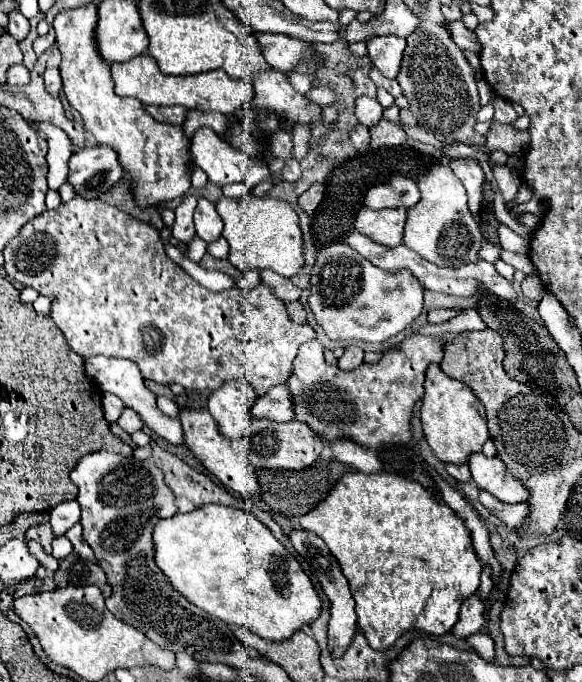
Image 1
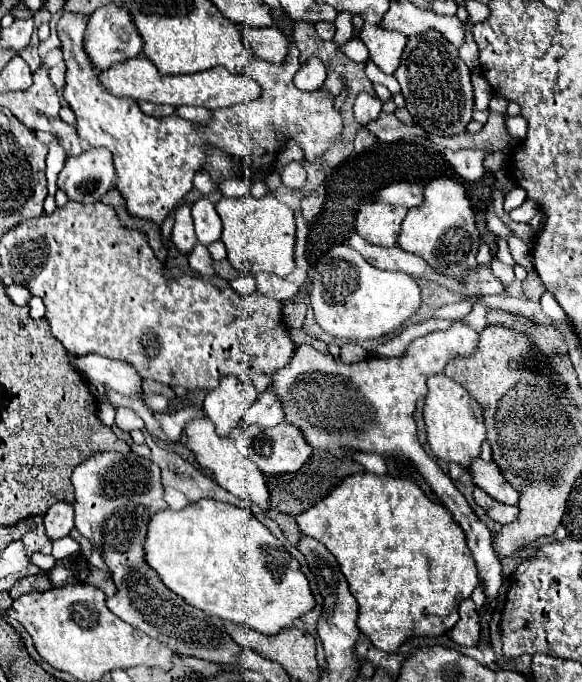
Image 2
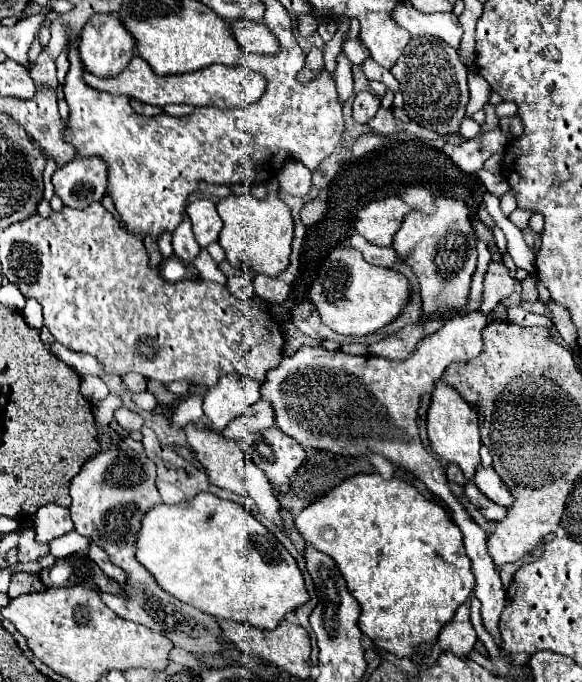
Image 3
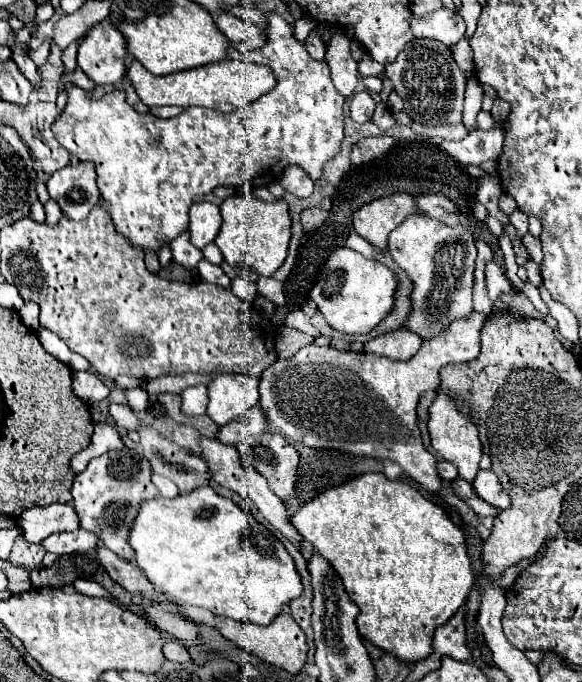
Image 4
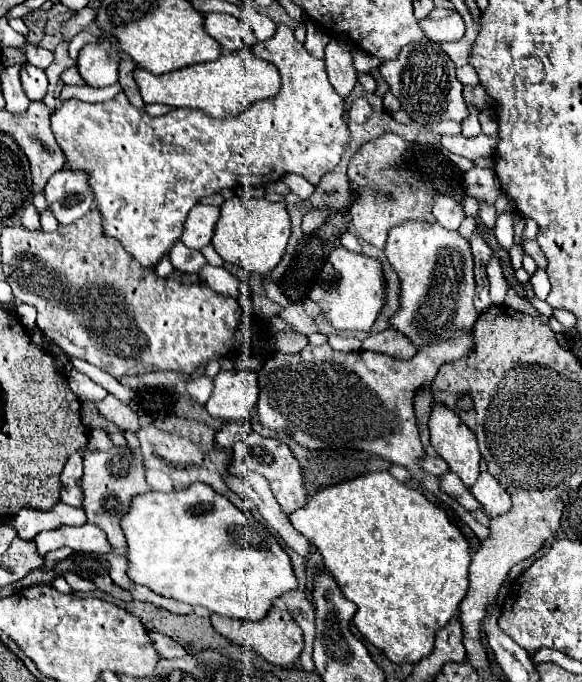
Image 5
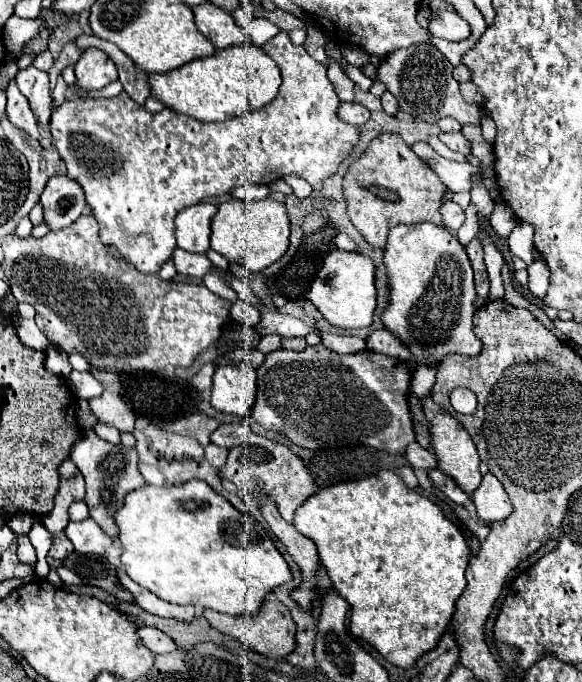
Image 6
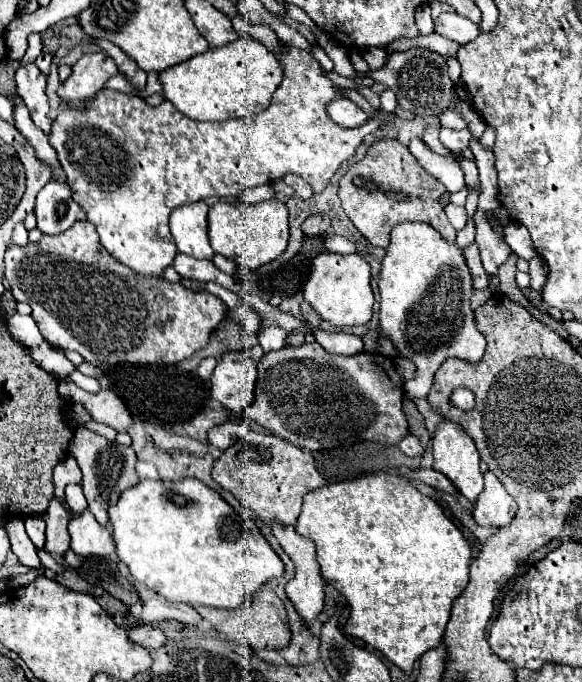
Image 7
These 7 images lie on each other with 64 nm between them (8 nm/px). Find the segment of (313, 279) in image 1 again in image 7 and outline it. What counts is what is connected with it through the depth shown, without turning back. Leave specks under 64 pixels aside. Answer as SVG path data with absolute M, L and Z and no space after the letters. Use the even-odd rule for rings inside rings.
M324 252L312 260L312 272L304 286L304 298L322 316L322 320L344 328L368 324L372 318L374 294L370 286L370 266L360 254L332 254Z

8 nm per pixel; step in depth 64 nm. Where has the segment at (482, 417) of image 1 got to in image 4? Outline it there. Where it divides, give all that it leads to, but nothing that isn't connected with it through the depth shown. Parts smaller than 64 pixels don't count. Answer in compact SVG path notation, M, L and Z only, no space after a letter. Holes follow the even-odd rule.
M442 390L436 392L436 398L430 406L428 432L432 438L432 448L438 452L438 456L452 462L458 468L460 478L464 478L466 482L472 482L476 472L478 472L478 464L480 464L480 456L482 456L482 448L480 448L480 440L478 440L478 428L468 414L458 410L452 396L448 396Z

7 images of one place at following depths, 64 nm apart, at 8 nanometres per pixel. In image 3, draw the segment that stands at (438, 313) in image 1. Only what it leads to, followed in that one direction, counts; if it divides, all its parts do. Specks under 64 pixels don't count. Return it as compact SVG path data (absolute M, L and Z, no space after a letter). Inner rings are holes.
M478 242L478 268L472 276L468 302L460 310L464 316L456 316L452 314L452 310L442 312L442 318L446 318L444 328L440 328L432 336L422 338L408 360L396 362L378 356L344 356L344 352L328 352L324 348L302 346L292 356L284 358L278 368L268 372L266 382L260 386L260 392L264 400L272 402L272 408L276 412L276 426L282 432L288 432L288 436L294 436L304 448L316 448L344 456L380 454L410 470L426 484L432 494L446 502L446 506L452 510L454 522L464 534L466 554L472 560L472 570L476 576L474 596L482 602L482 622L500 644L502 638L498 622L506 596L500 582L500 568L488 554L488 536L484 528L470 518L466 508L450 490L444 466L426 452L416 426L416 410L420 398L434 390L434 380L442 378L444 370L452 362L468 362L482 350L482 328L488 324L488 318L474 312L478 310L482 296L482 284L474 284L474 280L484 278L488 264L490 252L484 242Z

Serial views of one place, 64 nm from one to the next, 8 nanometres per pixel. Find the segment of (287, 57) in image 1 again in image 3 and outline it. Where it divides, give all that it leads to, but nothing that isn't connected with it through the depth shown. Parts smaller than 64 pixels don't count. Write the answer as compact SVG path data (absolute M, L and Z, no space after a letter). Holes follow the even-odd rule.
M236 20L232 22L232 30L236 32L236 38L246 52L266 54L266 56L276 56L280 52L278 38L262 22Z

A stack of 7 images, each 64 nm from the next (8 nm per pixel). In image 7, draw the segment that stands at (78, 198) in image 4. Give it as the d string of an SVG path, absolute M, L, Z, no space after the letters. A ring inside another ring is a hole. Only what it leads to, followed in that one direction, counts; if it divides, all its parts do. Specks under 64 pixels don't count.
M54 178L38 192L34 212L38 216L38 228L44 234L60 234L78 220L80 204L72 194L74 190L68 182Z

